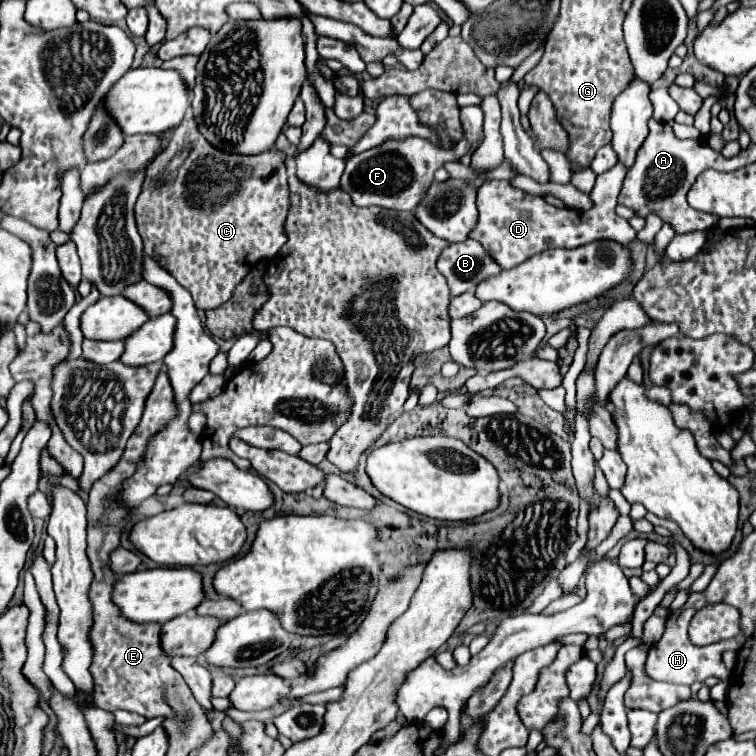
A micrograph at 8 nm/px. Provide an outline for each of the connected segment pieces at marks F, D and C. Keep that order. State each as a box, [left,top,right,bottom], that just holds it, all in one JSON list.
[[343,106,484,210],[469,164,635,268],[135,116,289,310]]

